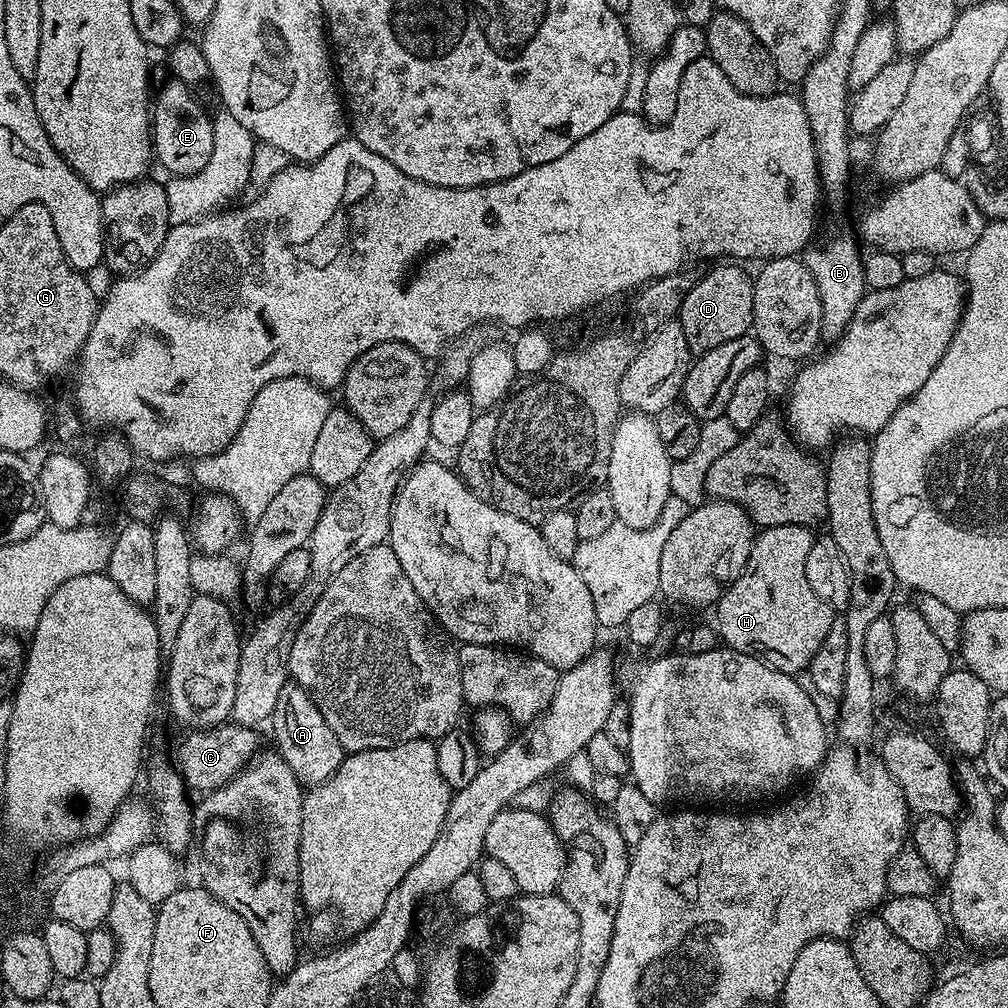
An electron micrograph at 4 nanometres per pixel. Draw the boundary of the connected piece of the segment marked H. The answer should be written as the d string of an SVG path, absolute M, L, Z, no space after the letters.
M802 526L765 528L753 539L748 565L740 577L724 590L714 608L714 624L727 647L747 656L756 656L771 668L783 672L795 674L807 669L810 658L818 654L818 646L822 646L822 638L826 638L834 619L834 609L822 602L822 598L814 594L810 582L806 582L806 557L810 554L813 539L813 529Z

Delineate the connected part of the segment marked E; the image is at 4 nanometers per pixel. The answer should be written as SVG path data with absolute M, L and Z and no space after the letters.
M175 78L169 79L169 84L165 86L164 89L161 90L160 93L155 93L154 103L151 105L150 111L152 113L152 126L151 126L151 134L152 134L152 146L154 149L154 160L157 165L161 164L162 167L165 168L169 173L167 174L169 177L175 178L178 176L189 176L190 174L198 174L198 170L202 170L206 166L206 162L210 162L210 153L214 151L214 126L212 125L213 117L211 115L207 116L204 113L204 108L202 105L196 101L196 96L191 87L189 85L184 84L180 80Z

